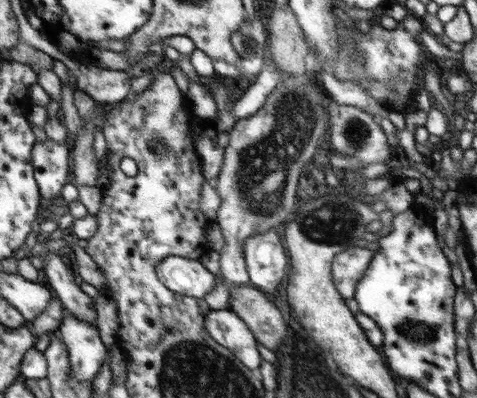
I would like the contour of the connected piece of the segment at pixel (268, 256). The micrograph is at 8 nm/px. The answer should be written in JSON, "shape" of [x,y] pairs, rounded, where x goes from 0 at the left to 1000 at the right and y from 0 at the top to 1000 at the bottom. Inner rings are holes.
{"shape":[[[574,575],[518,598],[509,641],[524,716],[545,734],[574,736],[606,661]]]}

